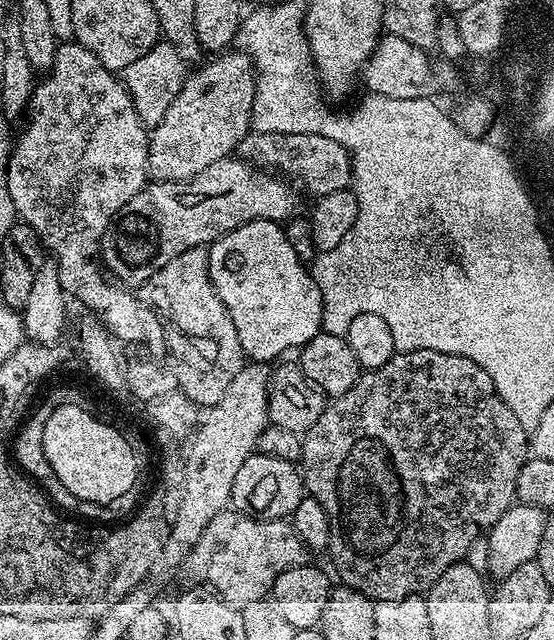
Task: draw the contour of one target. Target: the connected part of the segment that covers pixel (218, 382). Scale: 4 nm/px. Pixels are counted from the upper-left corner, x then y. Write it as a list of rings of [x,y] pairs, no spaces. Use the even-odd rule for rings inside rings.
[[[190,249],[177,255],[177,259],[169,259],[169,263],[161,267],[161,271],[157,271],[148,281],[138,286],[137,296],[148,309],[158,316],[160,313],[185,336],[216,345],[215,353],[197,354],[195,361],[199,365],[185,366],[183,373],[181,369],[177,377],[178,392],[184,393],[196,407],[216,405],[225,387],[233,383],[233,375],[243,369],[245,358],[241,351],[241,339],[237,339],[237,327],[233,327],[233,319],[229,319],[229,311],[225,303],[221,303],[211,282],[207,249]]]

